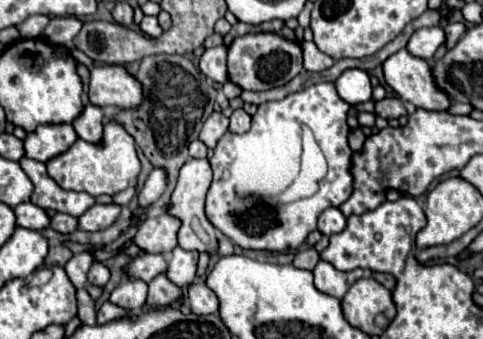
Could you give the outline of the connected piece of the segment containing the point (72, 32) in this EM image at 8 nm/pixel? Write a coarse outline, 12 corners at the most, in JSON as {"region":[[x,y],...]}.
{"region":[[51,17],[41,33],[47,41],[69,45],[81,31],[77,17]]}

